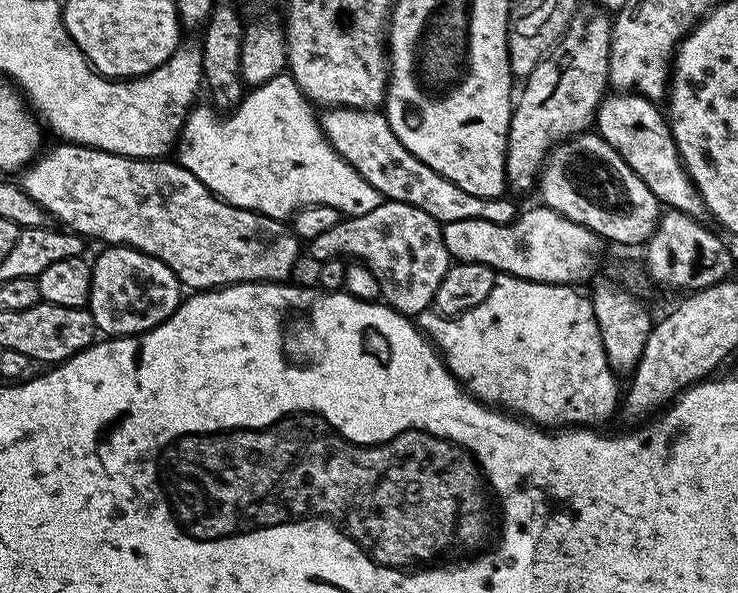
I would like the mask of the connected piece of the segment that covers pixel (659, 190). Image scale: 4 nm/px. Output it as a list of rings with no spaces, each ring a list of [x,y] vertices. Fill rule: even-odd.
[[[634,92],[605,95],[596,112],[595,131],[610,146],[614,146],[614,150],[618,150],[626,166],[630,166],[630,170],[634,170],[634,174],[646,182],[650,194],[654,194],[665,209],[673,208],[687,216],[703,217],[706,209],[702,194],[684,167],[665,113],[656,108],[659,107],[653,101]]]

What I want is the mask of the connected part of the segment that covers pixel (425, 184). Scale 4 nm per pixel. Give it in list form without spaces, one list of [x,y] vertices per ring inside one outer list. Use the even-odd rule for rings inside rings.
[[[324,108],[318,119],[332,149],[346,158],[346,162],[350,162],[350,166],[354,166],[354,170],[358,170],[358,174],[362,174],[362,178],[366,178],[366,182],[370,182],[370,186],[374,186],[385,201],[418,207],[442,225],[458,222],[462,218],[482,218],[486,222],[510,224],[518,215],[518,208],[508,198],[474,198],[474,194],[466,194],[466,190],[430,170],[426,162],[414,158],[414,154],[398,142],[394,130],[390,130],[390,122],[383,111],[375,108]]]

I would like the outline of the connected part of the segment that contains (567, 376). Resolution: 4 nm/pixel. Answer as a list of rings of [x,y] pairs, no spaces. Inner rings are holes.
[[[507,274],[497,275],[496,281],[494,282],[494,290],[490,290],[490,295],[486,297],[486,302],[482,302],[478,306],[474,306],[474,310],[466,310],[460,316],[453,316],[451,318],[444,316],[442,313],[437,312],[435,310],[427,310],[420,313],[419,316],[415,317],[414,323],[417,328],[420,329],[421,332],[424,333],[425,336],[428,337],[429,340],[432,341],[433,344],[436,345],[436,351],[441,353],[444,358],[444,365],[452,371],[452,376],[455,380],[460,383],[464,387],[466,392],[469,392],[471,396],[476,397],[477,400],[481,400],[482,403],[495,406],[500,410],[507,410],[509,413],[515,414],[517,417],[523,418],[537,426],[543,426],[548,430],[556,430],[561,426],[600,426],[604,419],[607,418],[608,415],[611,414],[612,411],[617,411],[618,405],[622,400],[622,384],[619,384],[617,373],[613,372],[612,368],[608,364],[608,359],[606,358],[606,350],[602,350],[602,338],[598,334],[598,322],[594,318],[594,310],[592,309],[592,301],[589,299],[587,295],[584,296],[580,293],[580,290],[577,290],[575,287],[566,285],[566,284],[543,284],[542,282],[534,282],[533,280],[523,280],[522,278],[518,278],[517,276],[509,276]]]

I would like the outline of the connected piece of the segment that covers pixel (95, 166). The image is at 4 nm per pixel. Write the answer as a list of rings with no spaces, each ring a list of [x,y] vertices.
[[[60,142],[57,145],[48,153],[37,155],[23,169],[18,184],[38,206],[45,208],[53,221],[61,220],[56,222],[65,229],[85,238],[105,240],[108,246],[127,245],[160,259],[188,290],[219,290],[245,282],[284,282],[295,270],[302,241],[285,221],[227,204],[175,159],[131,160],[84,144]]]

